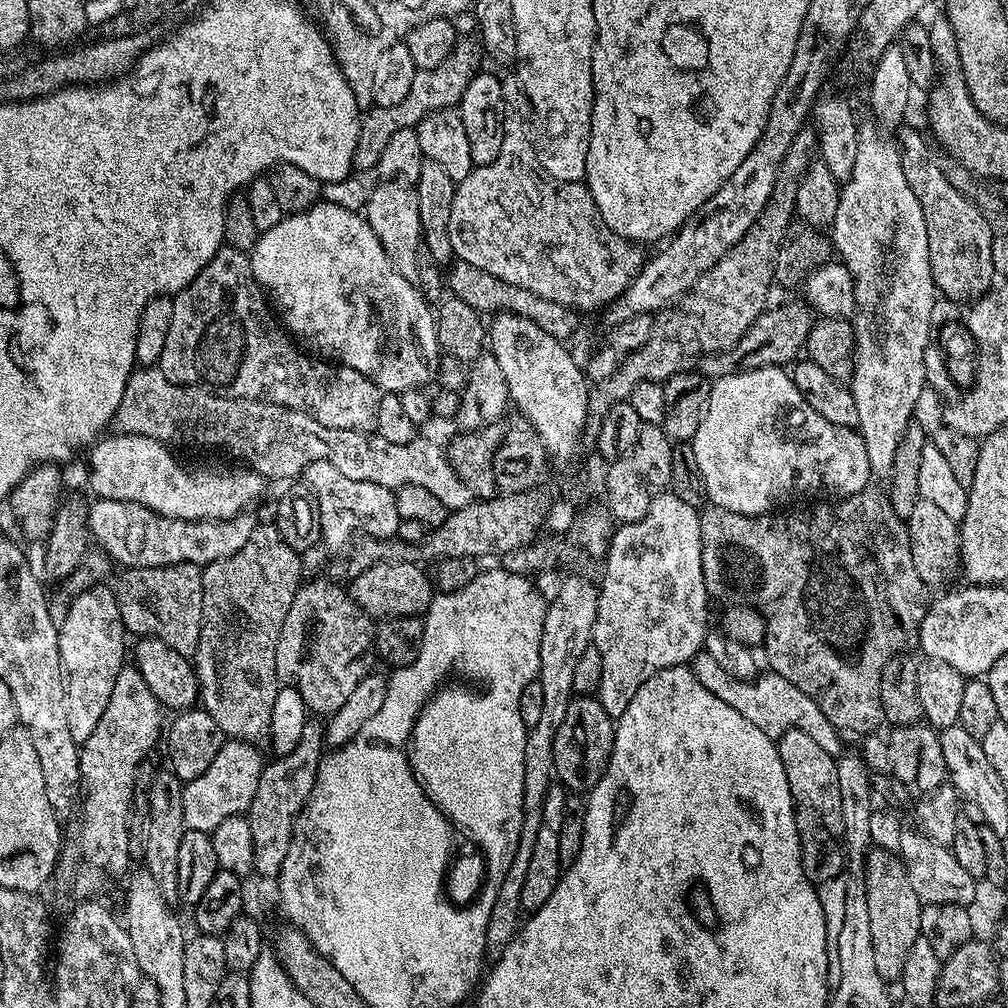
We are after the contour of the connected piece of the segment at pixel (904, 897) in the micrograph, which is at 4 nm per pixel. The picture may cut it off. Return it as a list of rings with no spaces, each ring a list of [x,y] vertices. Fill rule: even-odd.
[[[873,847],[864,861],[864,889],[870,910],[870,938],[874,938],[874,963],[885,982],[899,981],[910,946],[921,939],[920,910],[922,902],[910,886],[904,861],[895,851]]]

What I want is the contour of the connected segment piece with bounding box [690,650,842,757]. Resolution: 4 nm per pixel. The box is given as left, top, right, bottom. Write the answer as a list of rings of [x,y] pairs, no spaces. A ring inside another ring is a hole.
[[[705,650],[691,661],[690,667],[692,673],[702,682],[702,686],[706,686],[718,698],[722,698],[726,706],[734,706],[734,710],[738,710],[738,714],[742,714],[746,722],[754,722],[754,726],[758,726],[758,730],[762,730],[762,734],[766,734],[772,740],[779,741],[780,737],[790,730],[800,730],[802,734],[810,734],[810,738],[814,738],[814,742],[818,742],[818,746],[822,746],[822,750],[826,750],[830,755],[841,755],[841,737],[837,729],[833,728],[830,718],[826,718],[818,702],[802,694],[802,690],[798,690],[794,682],[786,682],[786,678],[777,676],[771,670],[765,671],[753,680],[736,680],[726,670],[722,670]]]

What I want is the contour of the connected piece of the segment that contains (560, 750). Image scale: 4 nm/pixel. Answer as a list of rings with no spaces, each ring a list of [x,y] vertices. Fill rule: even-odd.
[[[573,698],[566,710],[566,718],[562,718],[562,726],[558,726],[558,734],[554,734],[554,774],[557,781],[574,794],[586,794],[602,778],[608,768],[612,752],[604,752],[604,748],[584,748],[588,740],[584,736],[616,736],[614,717],[606,714],[606,710],[596,698]],[[576,768],[588,768],[588,776],[568,776],[568,772],[576,772]],[[588,780],[588,784],[584,784]]]

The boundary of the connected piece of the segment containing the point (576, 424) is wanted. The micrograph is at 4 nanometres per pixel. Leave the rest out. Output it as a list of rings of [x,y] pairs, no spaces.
[[[497,312],[491,317],[486,336],[490,341],[490,352],[502,368],[505,384],[509,387],[509,398],[515,411],[532,424],[541,440],[577,440],[584,435],[584,423],[588,417],[589,381],[584,369],[567,352],[565,341],[550,338],[542,326],[534,326],[530,318],[522,318],[513,312]]]

